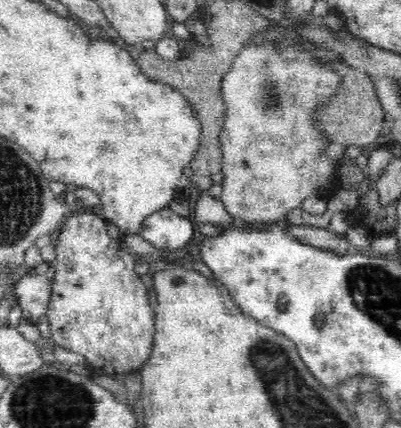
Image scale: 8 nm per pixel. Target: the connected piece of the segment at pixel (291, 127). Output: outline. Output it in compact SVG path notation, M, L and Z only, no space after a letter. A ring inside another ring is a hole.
M275 28L275 31L281 30L281 40L265 40L261 44L253 44L253 46L245 46L241 52L237 54L230 70L225 74L225 94L229 94L229 122L223 122L221 128L220 147L222 148L222 196L220 201L225 206L230 216L238 221L247 223L273 223L280 219L287 218L287 214L295 208L302 208L303 202L311 196L318 198L331 199L336 192L341 189L339 186L339 162L328 158L326 149L331 144L331 140L322 130L317 134L317 130L309 130L309 118L305 118L305 114L309 114L309 106L313 106L313 102L309 102L309 98L315 98L315 104L319 104L319 110L323 110L333 100L333 94L337 94L340 89L342 77L333 68L328 68L326 64L318 62L316 58L310 58L310 52L298 42L297 36L289 39L284 35L282 29Z

